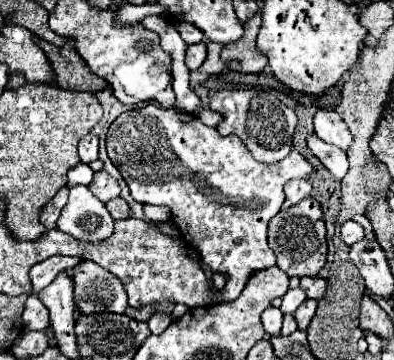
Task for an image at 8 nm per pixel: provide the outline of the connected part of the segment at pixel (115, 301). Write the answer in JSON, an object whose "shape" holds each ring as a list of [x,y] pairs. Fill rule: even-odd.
{"shape":[[[83,260],[73,268],[75,280],[75,306],[83,314],[127,310],[127,292],[117,276],[107,272],[95,262]]]}

